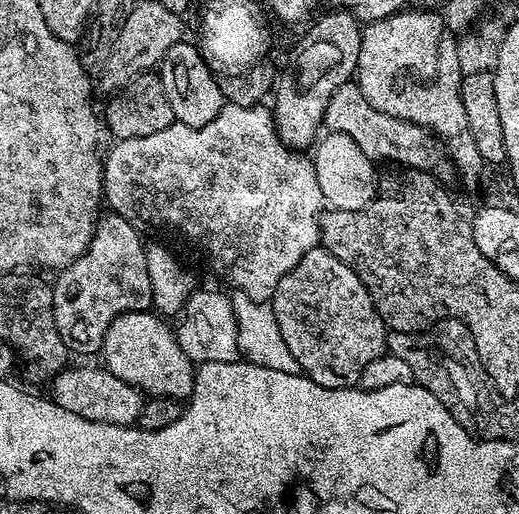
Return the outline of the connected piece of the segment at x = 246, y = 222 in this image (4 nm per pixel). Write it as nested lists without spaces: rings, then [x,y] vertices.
[[[225,103],[215,119],[197,129],[174,123],[166,131],[116,141],[113,146],[102,161],[102,197],[107,208],[138,230],[173,229],[181,233],[204,252],[229,290],[257,299],[271,298],[282,275],[289,273],[306,251],[320,245],[320,214],[326,202],[322,187],[318,187],[313,158],[289,149],[276,130],[271,108],[263,104],[242,107]]]

